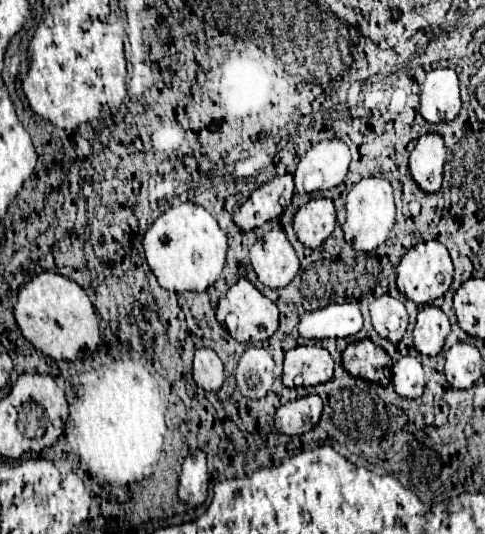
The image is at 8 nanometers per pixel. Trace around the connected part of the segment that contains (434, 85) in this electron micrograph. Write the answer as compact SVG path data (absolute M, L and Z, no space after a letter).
M435 69L421 87L421 115L427 123L453 121L461 109L459 79L453 69Z

